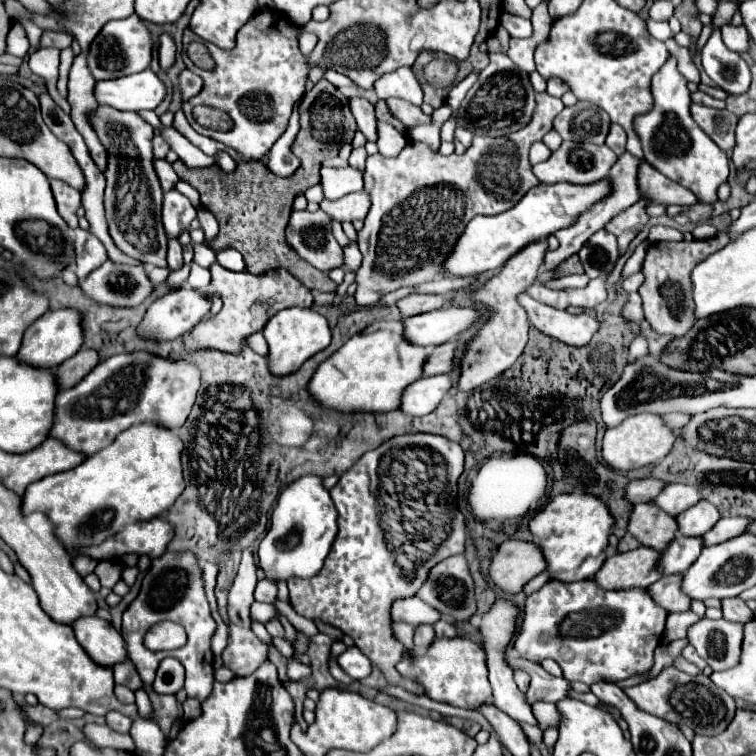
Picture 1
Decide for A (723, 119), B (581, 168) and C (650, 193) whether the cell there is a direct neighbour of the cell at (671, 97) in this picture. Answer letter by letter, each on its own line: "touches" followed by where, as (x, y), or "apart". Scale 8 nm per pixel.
A: touches (703, 130)
B: apart
C: touches (670, 179)

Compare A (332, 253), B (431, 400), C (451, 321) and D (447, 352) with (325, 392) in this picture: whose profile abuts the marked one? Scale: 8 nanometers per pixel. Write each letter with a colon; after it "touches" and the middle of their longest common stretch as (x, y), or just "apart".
A: apart
B: touches (404, 390)
C: touches (409, 340)
D: touches (426, 361)

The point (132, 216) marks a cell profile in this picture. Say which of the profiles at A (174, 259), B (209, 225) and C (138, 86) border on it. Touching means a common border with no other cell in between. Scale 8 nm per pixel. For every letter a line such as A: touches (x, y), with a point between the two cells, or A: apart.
A: touches (167, 252)
B: apart
C: touches (117, 108)

